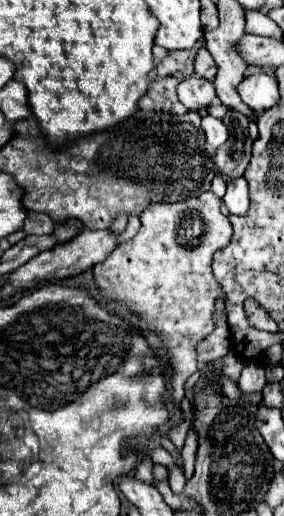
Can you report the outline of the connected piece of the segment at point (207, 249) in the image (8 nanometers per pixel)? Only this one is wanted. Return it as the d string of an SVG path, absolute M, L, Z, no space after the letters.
M206 191L198 199L190 199L186 203L154 203L140 215L140 223L142 225L138 233L130 241L118 245L102 263L92 267L94 283L106 301L114 301L120 307L126 307L130 313L140 315L146 321L148 331L162 337L164 349L168 351L168 367L172 371L172 401L176 407L180 407L184 399L184 383L196 369L196 343L214 331L216 301L226 299L222 285L212 273L212 255L230 243L232 225L228 217L222 215L220 199L212 191Z

